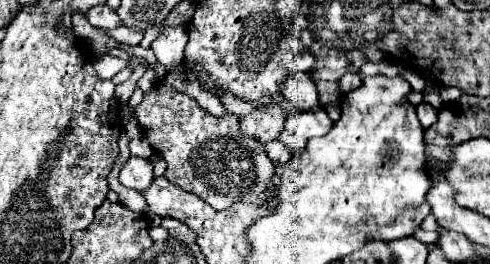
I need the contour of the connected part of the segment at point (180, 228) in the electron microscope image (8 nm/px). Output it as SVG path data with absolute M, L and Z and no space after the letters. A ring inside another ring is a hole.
M165 217L161 221L161 227L165 231L169 231L169 235L173 239L177 239L177 241L183 241L183 243L193 243L195 241L195 233L185 223L181 223L181 221L173 219L173 217Z

